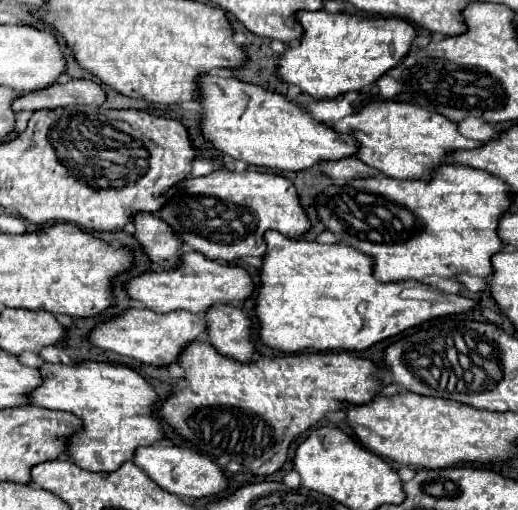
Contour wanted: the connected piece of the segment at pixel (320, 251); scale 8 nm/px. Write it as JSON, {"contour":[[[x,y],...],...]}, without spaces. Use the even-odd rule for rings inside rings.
{"contour":[[[268,230],[264,234],[268,252],[264,256],[264,264],[260,270],[262,286],[258,290],[258,334],[260,340],[280,352],[286,354],[300,354],[300,352],[362,352],[370,346],[398,336],[400,332],[430,322],[440,316],[452,316],[470,312],[476,308],[476,302],[464,296],[440,292],[430,286],[414,280],[406,282],[388,282],[382,284],[374,278],[372,268],[374,260],[368,254],[356,252],[356,248],[344,244],[318,244],[306,240],[286,238],[280,232]]]}

